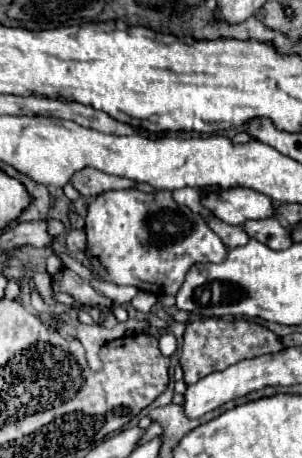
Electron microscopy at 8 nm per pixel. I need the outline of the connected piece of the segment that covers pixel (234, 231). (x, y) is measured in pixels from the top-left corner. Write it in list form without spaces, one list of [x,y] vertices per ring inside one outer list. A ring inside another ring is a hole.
[[[211,218],[209,220],[209,228],[221,238],[221,242],[227,248],[237,248],[237,246],[245,246],[245,242],[249,242],[249,236],[245,234],[245,230],[241,226],[231,226],[221,222],[219,218]]]

